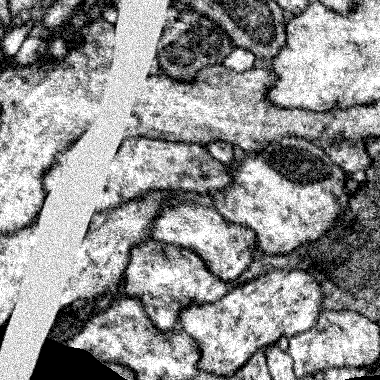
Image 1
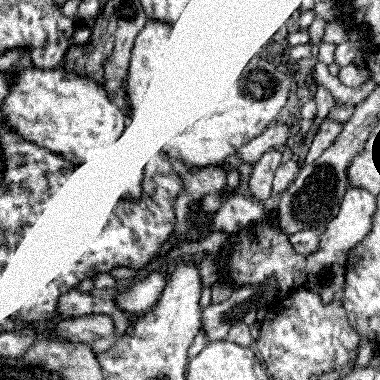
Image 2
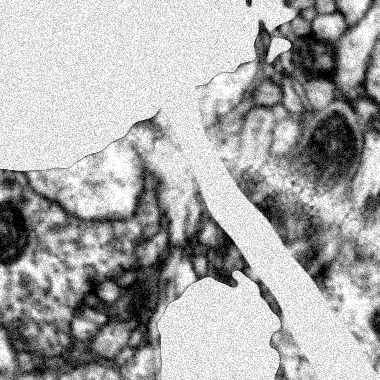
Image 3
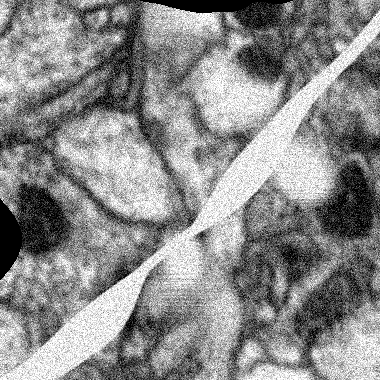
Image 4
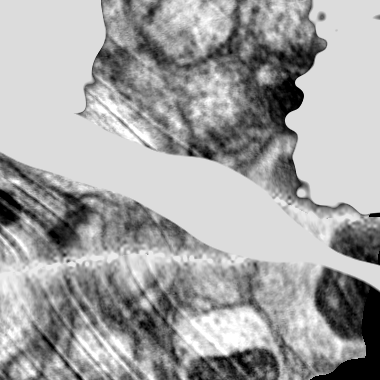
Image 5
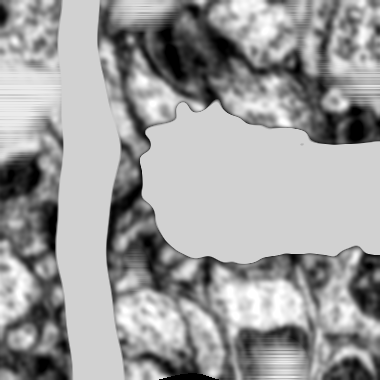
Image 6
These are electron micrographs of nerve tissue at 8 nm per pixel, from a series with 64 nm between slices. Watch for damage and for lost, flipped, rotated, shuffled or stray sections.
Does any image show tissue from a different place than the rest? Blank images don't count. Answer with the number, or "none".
1

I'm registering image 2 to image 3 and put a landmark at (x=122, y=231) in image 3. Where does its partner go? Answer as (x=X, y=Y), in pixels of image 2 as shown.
(x=137, y=220)

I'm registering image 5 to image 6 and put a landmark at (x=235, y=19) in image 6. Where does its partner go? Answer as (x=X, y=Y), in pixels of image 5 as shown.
(x=187, y=8)

